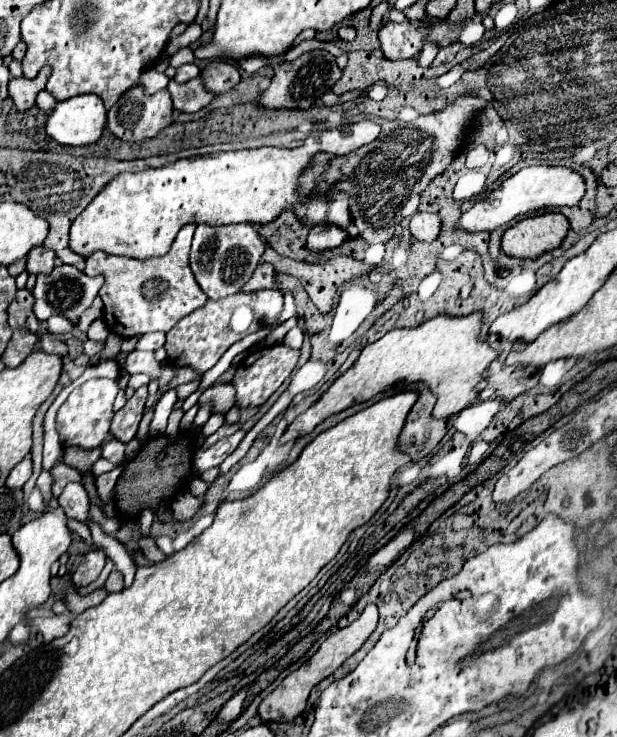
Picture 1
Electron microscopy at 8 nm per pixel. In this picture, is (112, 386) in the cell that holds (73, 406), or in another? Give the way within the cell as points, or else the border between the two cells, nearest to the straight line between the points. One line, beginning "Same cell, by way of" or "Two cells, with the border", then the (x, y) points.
Same cell, by way of (73, 408), (96, 408)

